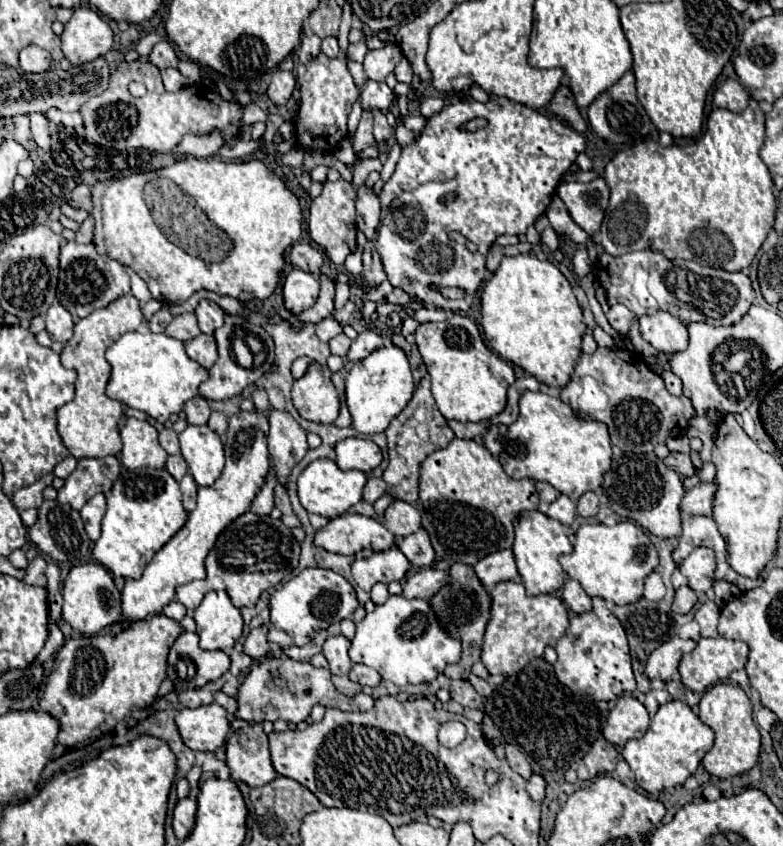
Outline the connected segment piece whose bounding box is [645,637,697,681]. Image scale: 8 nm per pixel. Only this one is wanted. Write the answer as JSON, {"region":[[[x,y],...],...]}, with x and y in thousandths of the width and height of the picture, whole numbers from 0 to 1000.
{"region":[[[857,753],[854,758],[849,758],[849,762],[842,762],[826,781],[824,788],[824,798],[829,803],[844,803],[844,805],[854,805],[865,798],[865,788],[867,781],[875,772],[888,767],[888,758],[885,755],[870,755],[870,753]]]}

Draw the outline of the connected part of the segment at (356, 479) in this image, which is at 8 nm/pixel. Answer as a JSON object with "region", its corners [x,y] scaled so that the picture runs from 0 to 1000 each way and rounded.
{"region":[[[405,543],[405,545],[395,547],[387,554],[387,559],[379,564],[379,585],[382,585],[384,597],[395,606],[405,606],[410,611],[425,613],[425,611],[441,606],[448,597],[461,592],[466,571],[469,571],[466,559],[461,559],[461,557],[436,557],[428,545]]]}

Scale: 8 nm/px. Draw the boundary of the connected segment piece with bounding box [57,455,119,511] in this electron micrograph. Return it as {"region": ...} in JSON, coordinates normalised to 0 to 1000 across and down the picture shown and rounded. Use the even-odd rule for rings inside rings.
{"region":[[[144,538],[129,543],[101,543],[98,554],[83,566],[83,573],[75,578],[73,592],[86,595],[101,604],[119,585],[137,583],[149,564],[152,545]]]}

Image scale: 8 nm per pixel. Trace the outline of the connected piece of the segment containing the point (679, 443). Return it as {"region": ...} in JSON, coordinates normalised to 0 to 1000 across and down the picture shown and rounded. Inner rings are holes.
{"region":[[[872,514],[872,517],[854,519],[854,521],[852,521],[852,528],[854,528],[854,533],[870,533],[870,535],[880,535],[880,517],[877,517],[877,514]]]}

